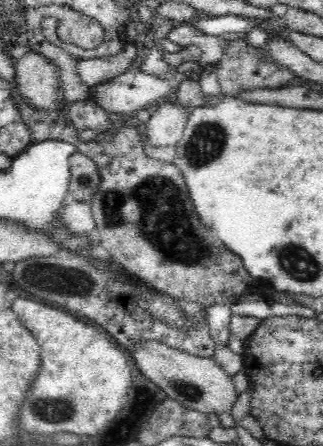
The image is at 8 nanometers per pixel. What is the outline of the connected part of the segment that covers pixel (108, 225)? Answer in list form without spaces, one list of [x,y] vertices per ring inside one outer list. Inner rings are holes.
[[[22,104],[20,110],[22,122],[30,128],[30,144],[46,140],[69,141],[78,146],[80,153],[96,162],[101,184],[91,201],[92,214],[99,244],[111,255],[114,262],[148,282],[148,286],[156,291],[206,307],[233,304],[240,296],[250,295],[250,273],[240,257],[230,253],[230,249],[226,249],[222,240],[214,235],[214,230],[206,228],[200,221],[182,170],[175,163],[168,164],[146,155],[146,146],[136,127],[124,126],[108,141],[83,142],[76,138],[78,131],[57,108],[34,110]]]

